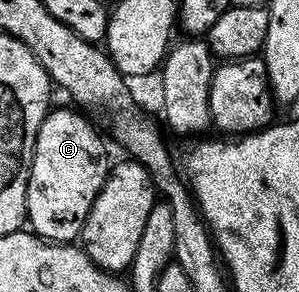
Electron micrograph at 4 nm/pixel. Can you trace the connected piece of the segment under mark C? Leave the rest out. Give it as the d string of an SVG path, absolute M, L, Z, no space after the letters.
M64 107L49 110L38 129L28 174L27 226L47 242L72 243L106 181L109 166L104 139L86 116Z

